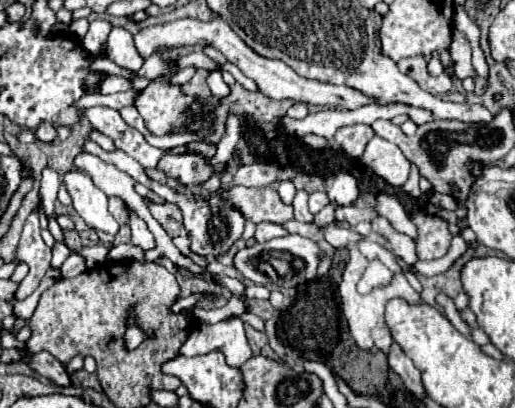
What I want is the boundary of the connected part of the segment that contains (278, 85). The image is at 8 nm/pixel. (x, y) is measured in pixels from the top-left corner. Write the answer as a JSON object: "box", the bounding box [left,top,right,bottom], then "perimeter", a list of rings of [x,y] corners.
{"box":[135,16,377,110],"perimeter":[[[215,16],[211,22],[183,18],[183,20],[175,20],[175,22],[163,24],[163,26],[149,26],[149,28],[143,28],[135,36],[135,46],[137,46],[137,50],[139,50],[139,54],[143,58],[149,58],[159,48],[179,48],[179,46],[187,46],[187,44],[199,44],[199,46],[213,46],[213,48],[217,48],[219,52],[225,54],[225,58],[229,62],[239,66],[239,70],[257,84],[259,92],[263,92],[269,98],[277,98],[277,100],[291,98],[295,102],[317,104],[317,106],[327,106],[327,108],[343,108],[343,110],[357,110],[361,106],[377,102],[375,98],[365,96],[365,94],[361,94],[361,92],[357,92],[355,88],[349,88],[349,86],[333,86],[333,84],[327,84],[327,82],[303,78],[293,68],[289,68],[285,62],[273,60],[273,58],[265,58],[265,56],[257,54],[219,16]]]}

